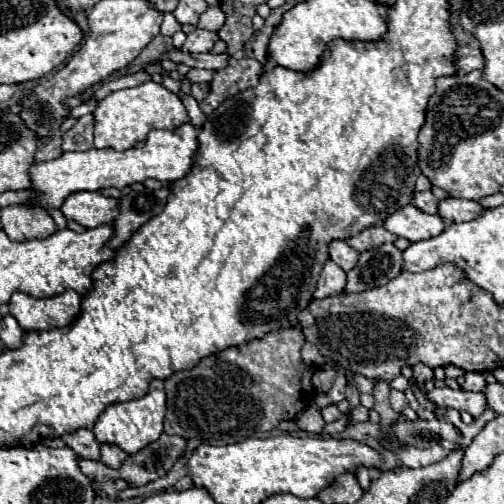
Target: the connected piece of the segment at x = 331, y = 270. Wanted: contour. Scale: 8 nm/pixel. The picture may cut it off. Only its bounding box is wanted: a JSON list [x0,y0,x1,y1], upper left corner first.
[315,260,345,300]

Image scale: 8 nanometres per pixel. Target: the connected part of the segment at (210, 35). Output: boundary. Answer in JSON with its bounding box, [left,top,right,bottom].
[183,30,219,52]

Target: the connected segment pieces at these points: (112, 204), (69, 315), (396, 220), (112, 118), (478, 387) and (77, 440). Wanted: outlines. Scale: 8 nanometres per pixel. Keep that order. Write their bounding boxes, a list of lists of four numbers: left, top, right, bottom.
[[61,192,119,228],[9,290,81,332],[383,204,447,242],[93,80,189,150],[461,372,485,392],[63,430,101,460]]

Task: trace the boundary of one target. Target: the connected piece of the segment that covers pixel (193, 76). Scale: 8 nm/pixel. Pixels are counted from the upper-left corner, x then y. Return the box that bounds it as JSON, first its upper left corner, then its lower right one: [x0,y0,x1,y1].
[186,69,214,83]

